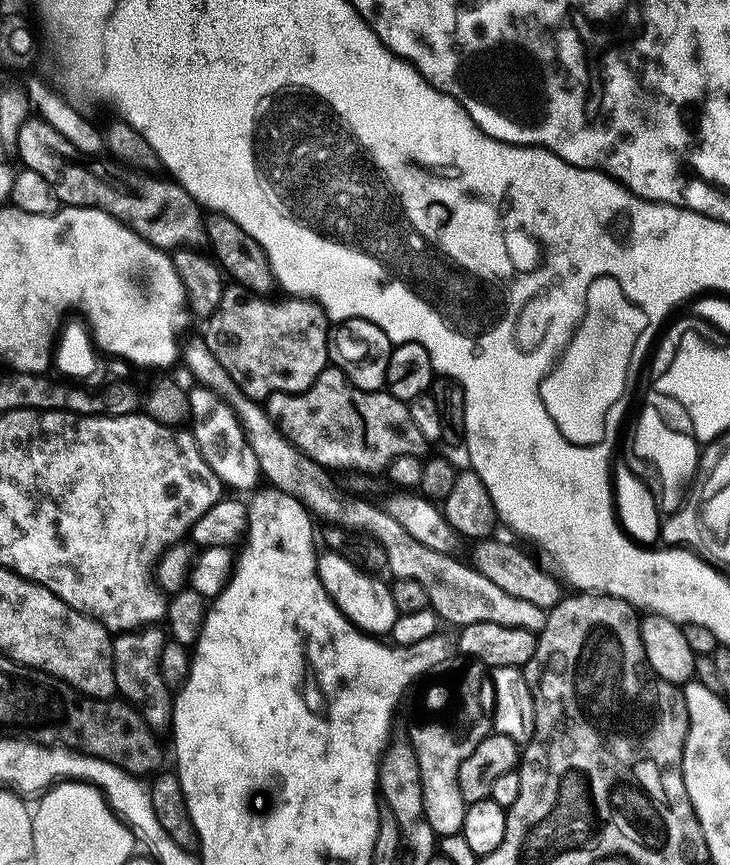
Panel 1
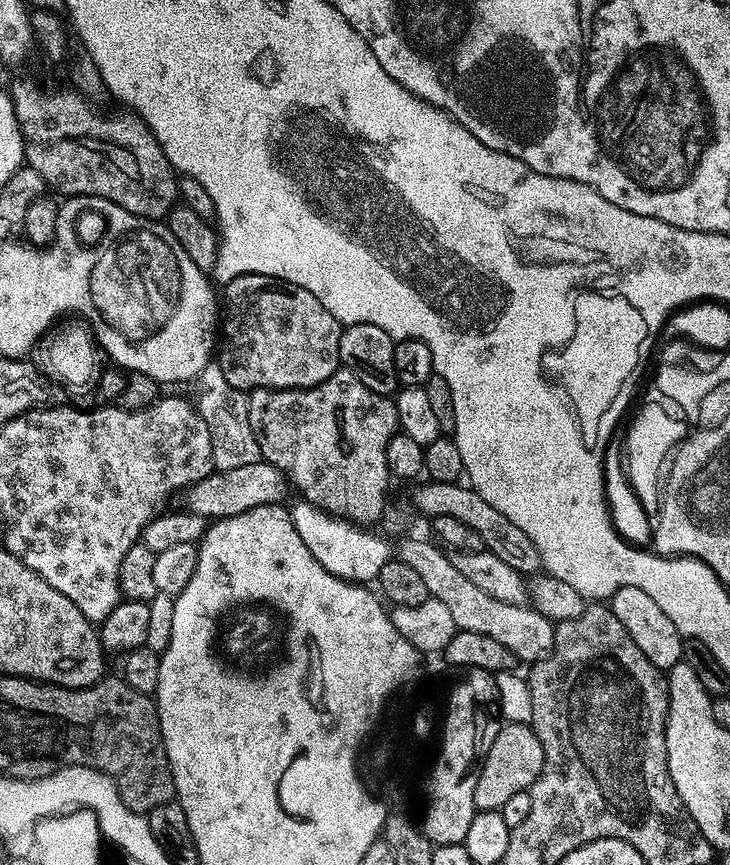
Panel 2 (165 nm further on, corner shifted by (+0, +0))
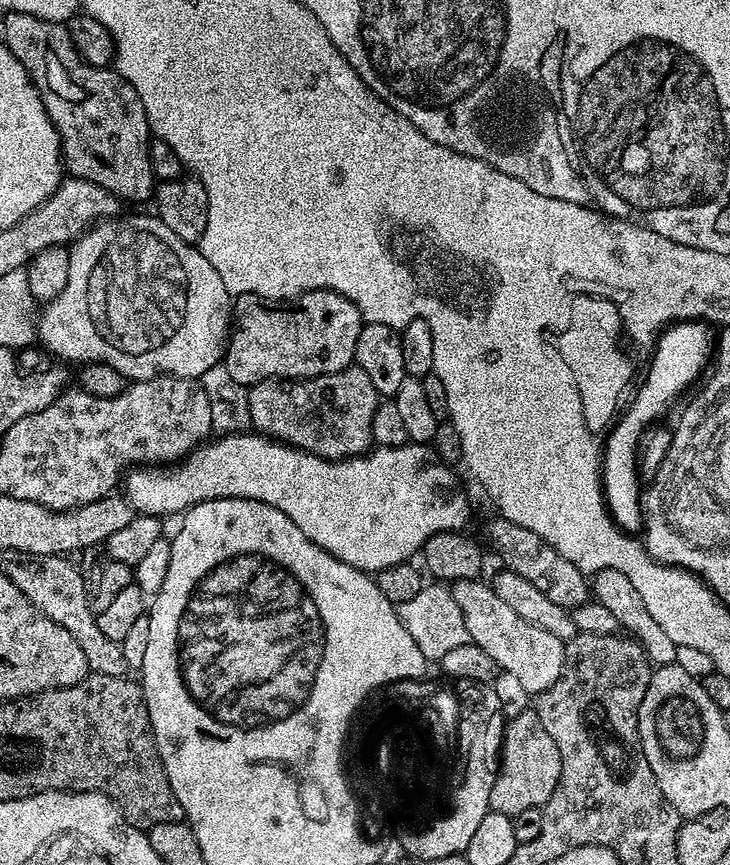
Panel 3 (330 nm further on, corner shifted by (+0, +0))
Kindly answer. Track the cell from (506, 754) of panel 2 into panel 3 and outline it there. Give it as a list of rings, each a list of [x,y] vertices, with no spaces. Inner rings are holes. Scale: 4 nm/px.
[[[535,710],[511,717],[504,726],[504,742],[498,748],[498,771],[494,790],[490,790],[490,809],[498,814],[517,816],[522,810],[543,808],[554,794],[562,774],[562,758],[554,738],[546,734],[542,718]]]

